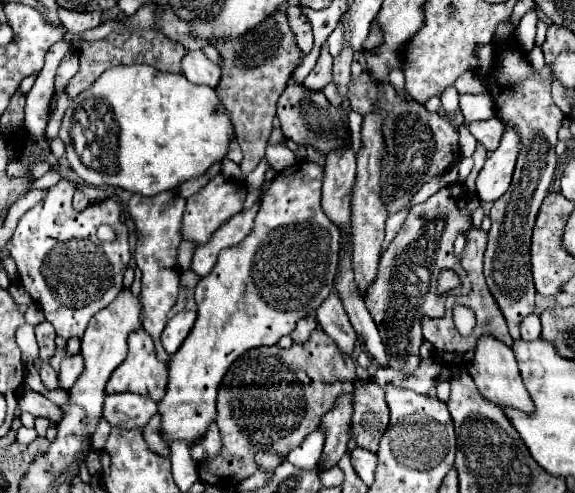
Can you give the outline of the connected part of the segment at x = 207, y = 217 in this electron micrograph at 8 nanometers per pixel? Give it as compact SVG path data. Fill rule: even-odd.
M219 172L215 178L211 178L197 194L193 194L191 198L187 198L187 208L185 208L185 216L183 216L183 238L193 240L195 244L203 244L211 238L211 234L225 222L229 220L233 214L241 212L243 208L243 200L245 200L247 188L243 186L243 192L237 192L237 186L233 182L227 182L223 178L223 174Z

